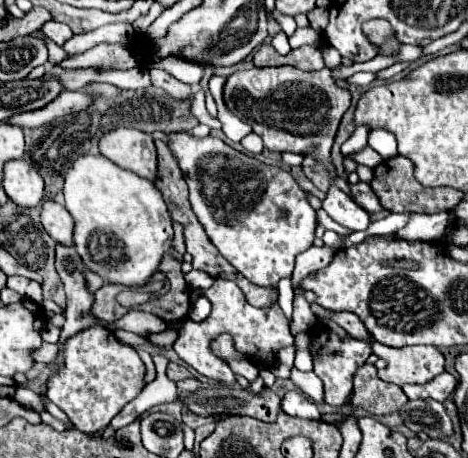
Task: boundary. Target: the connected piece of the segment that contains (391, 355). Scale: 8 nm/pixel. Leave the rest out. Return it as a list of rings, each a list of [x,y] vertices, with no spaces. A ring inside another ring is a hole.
[[[372,340],[372,353],[388,362],[386,370],[380,370],[378,378],[398,386],[404,384],[424,384],[436,374],[444,372],[444,356],[434,346],[408,346],[408,348],[390,348]]]

